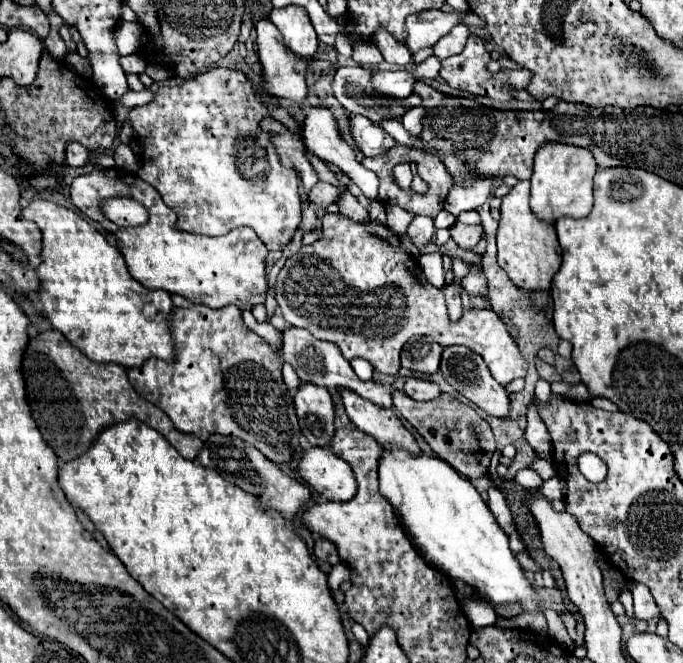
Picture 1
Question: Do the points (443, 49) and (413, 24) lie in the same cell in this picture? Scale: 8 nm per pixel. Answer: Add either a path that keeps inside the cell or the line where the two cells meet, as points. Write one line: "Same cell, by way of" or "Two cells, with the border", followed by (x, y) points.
Two cells, with the border (432, 47), (440, 39), (449, 35), (455, 26), (465, 25), (469, 28)

